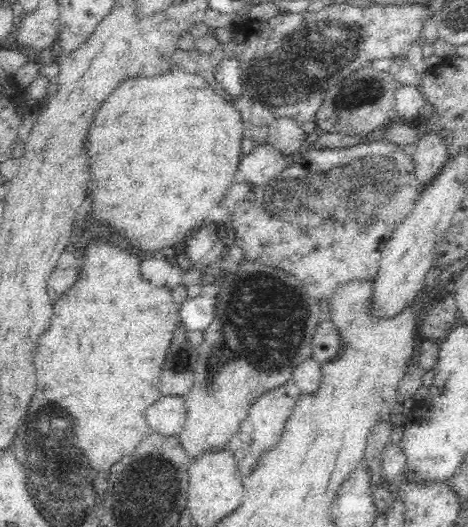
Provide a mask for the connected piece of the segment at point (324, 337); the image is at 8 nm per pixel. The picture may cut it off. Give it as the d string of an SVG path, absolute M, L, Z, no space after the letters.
M327 315L321 320L312 337L311 349L312 358L319 365L330 362L344 350L344 343L342 343L339 332Z

